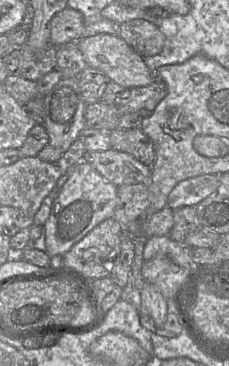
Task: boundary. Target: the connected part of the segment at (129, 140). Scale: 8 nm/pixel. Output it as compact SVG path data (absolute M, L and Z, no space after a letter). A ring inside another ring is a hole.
M140 127L115 129L110 135L111 149L131 154L140 162L152 166L155 161L153 142Z

